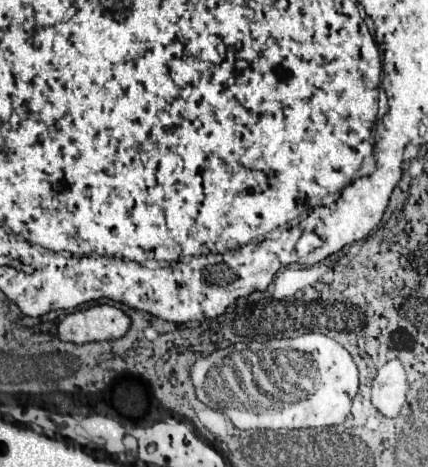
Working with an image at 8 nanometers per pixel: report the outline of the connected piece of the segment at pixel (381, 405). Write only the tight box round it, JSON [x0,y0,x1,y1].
[372,359,408,417]

